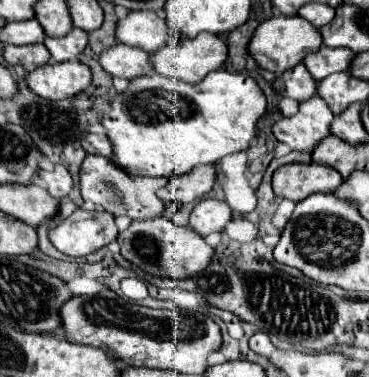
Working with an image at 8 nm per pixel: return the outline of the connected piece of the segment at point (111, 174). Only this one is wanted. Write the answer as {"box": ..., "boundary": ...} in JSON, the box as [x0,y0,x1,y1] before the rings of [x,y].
{"box":[79,154,167,220],"boundary":[[[87,154],[79,170],[79,188],[83,200],[95,204],[97,208],[111,212],[113,216],[129,216],[131,220],[145,220],[161,216],[165,210],[165,202],[157,198],[157,190],[167,184],[167,178],[147,178],[147,176],[131,176],[115,166],[109,158]]]}

